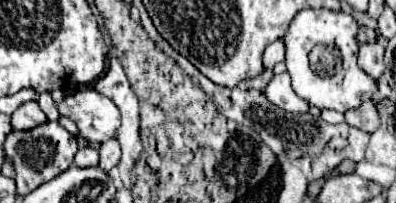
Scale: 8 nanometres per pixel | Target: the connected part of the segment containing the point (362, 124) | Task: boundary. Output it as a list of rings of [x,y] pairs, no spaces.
[[[372,100],[370,102],[364,102],[362,106],[358,106],[354,110],[348,110],[344,114],[344,118],[346,118],[346,124],[350,124],[350,126],[354,126],[358,130],[364,130],[368,134],[372,134],[380,126],[376,104]]]

